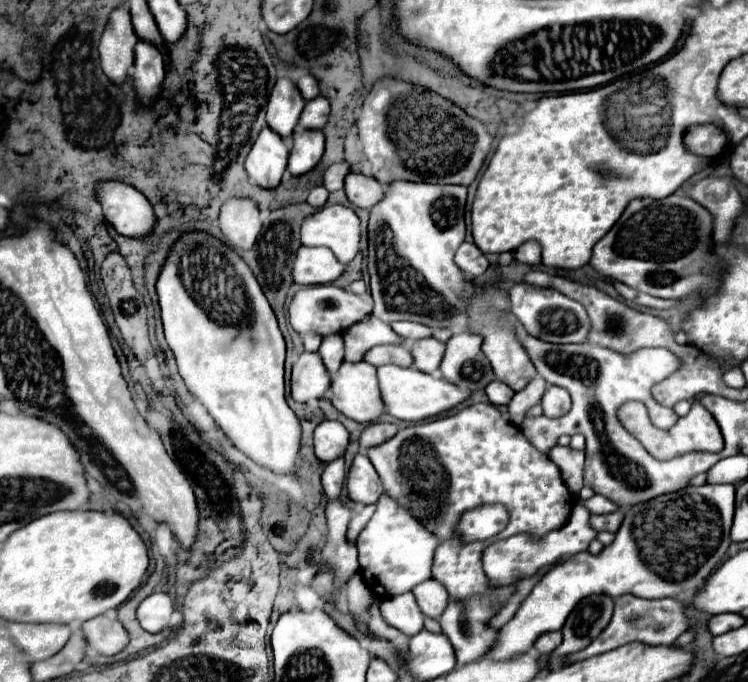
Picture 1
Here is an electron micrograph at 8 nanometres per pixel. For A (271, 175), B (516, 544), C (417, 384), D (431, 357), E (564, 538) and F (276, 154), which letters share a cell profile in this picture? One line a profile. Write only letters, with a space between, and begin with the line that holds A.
A F
B E
C
D

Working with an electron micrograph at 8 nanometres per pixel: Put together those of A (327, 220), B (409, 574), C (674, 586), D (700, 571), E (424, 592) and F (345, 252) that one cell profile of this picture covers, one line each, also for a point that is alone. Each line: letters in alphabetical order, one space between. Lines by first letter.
A F
B
C D
E

